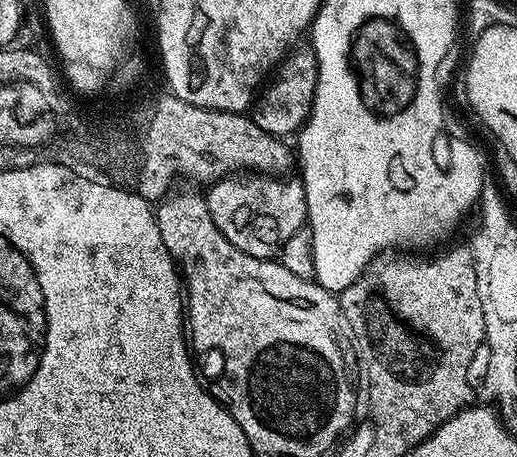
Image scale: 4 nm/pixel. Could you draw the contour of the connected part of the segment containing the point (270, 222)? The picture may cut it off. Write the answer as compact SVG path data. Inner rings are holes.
M248 172L246 175L232 175L216 181L210 186L211 189L205 193L205 200L209 207L209 215L213 215L213 223L245 255L253 255L257 259L271 259L278 254L282 247L295 232L307 224L307 200L305 199L305 187L302 180L283 181L279 175L264 175L262 173Z

